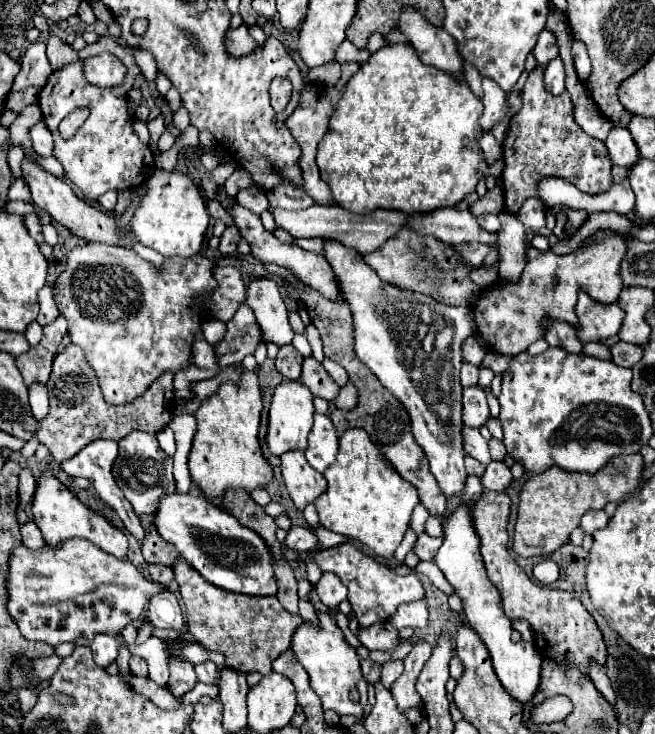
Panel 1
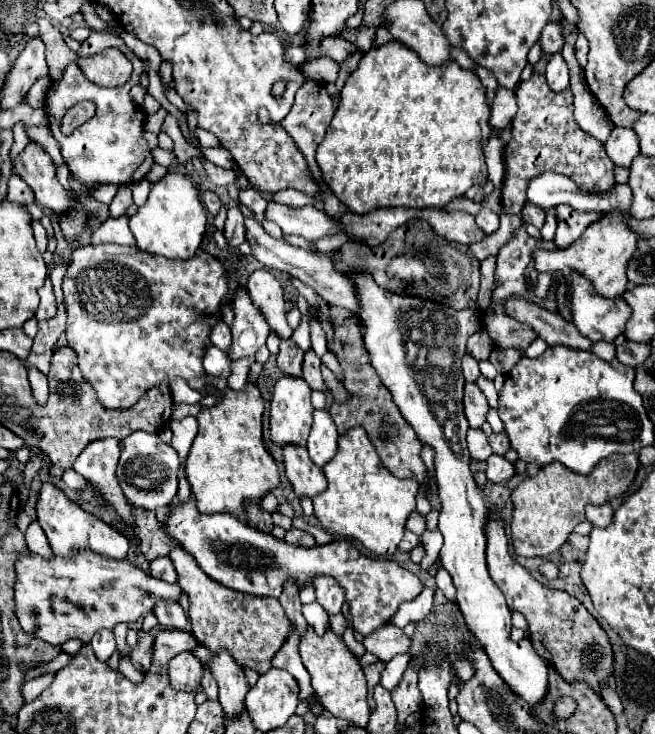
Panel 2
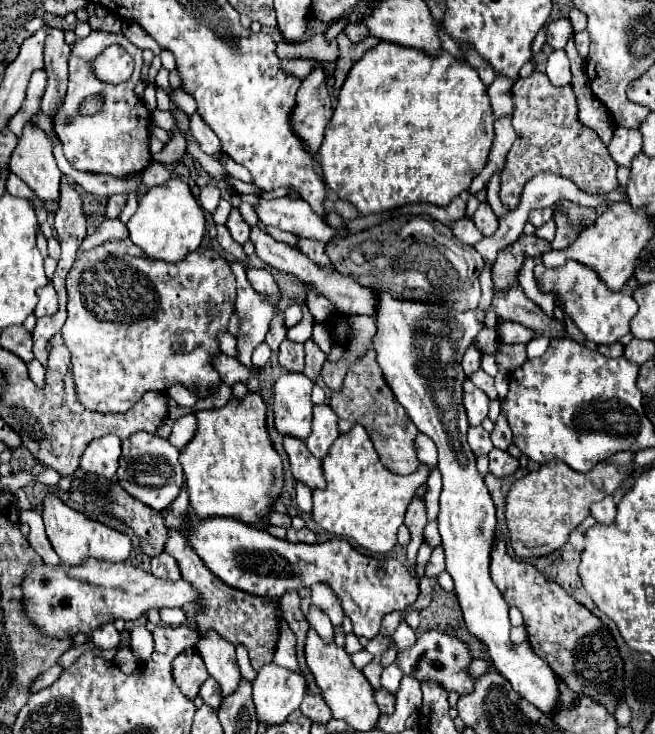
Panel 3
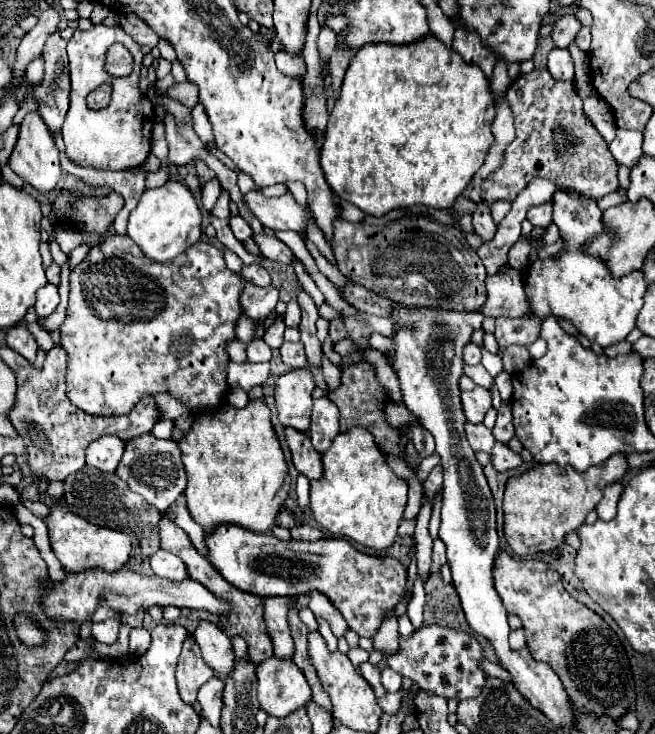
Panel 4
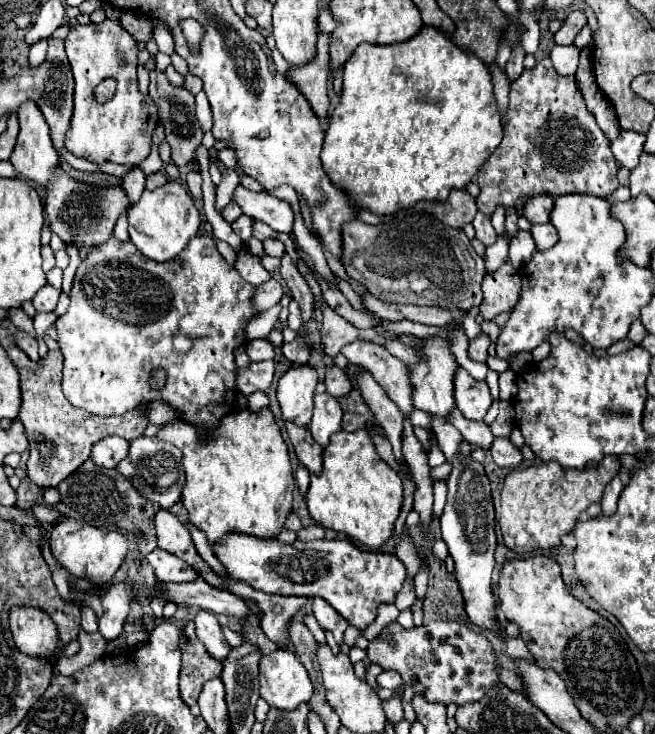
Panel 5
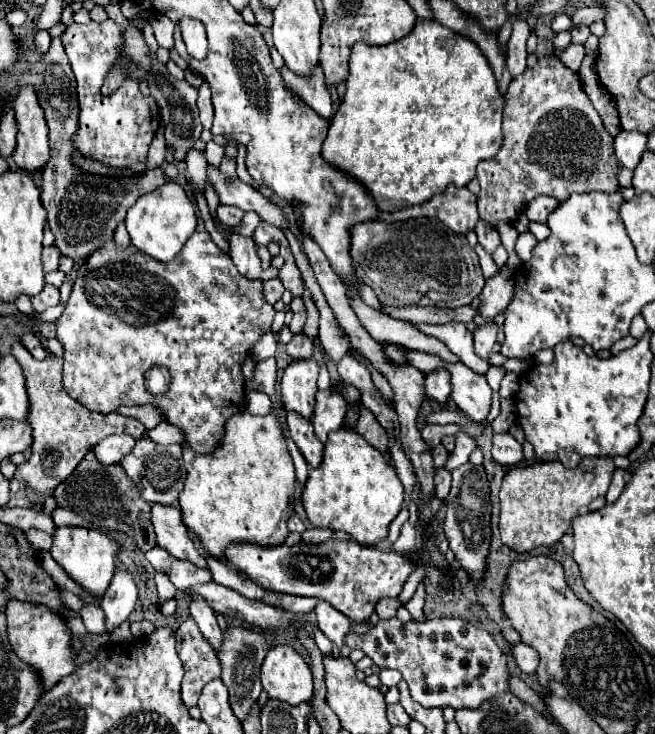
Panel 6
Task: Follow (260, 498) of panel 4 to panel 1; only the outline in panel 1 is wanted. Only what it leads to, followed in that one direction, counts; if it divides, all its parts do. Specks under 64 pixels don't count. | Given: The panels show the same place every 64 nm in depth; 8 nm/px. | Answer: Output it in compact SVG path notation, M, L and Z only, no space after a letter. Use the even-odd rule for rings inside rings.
M244 372L240 384L222 382L220 390L204 400L196 410L198 430L188 456L188 468L200 494L214 506L224 508L226 488L244 488L252 492L274 480L272 466L264 458L258 442L260 412L262 396L256 372Z

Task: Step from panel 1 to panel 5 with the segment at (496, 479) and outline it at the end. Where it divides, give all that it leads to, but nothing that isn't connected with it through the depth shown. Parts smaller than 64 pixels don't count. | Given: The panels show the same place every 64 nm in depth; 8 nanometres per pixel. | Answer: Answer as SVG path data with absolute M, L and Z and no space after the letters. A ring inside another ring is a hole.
M494 438L490 452L500 468L514 468L522 462L522 452L510 442L510 438Z

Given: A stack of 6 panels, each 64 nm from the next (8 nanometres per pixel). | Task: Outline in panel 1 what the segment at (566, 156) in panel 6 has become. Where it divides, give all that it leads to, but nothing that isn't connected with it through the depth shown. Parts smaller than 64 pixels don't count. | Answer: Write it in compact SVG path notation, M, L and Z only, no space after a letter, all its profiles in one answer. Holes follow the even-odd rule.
M534 68L524 84L522 90L522 108L514 114L510 128L506 132L506 138L502 142L502 154L504 154L504 172L502 172L502 184L504 184L504 204L510 214L516 214L526 198L536 196L536 184L546 176L558 176L572 184L576 184L578 190L588 194L600 194L606 192L612 186L612 162L608 158L604 142L588 136L582 132L582 128L574 122L572 114L572 100L568 92L562 92L560 96L552 96L544 88L544 76L540 68Z

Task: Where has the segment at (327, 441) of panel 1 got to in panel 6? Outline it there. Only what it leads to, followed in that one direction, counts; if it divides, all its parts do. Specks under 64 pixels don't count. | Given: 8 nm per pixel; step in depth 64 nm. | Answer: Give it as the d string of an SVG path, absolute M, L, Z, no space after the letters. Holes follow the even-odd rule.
M328 388L316 392L316 408L314 408L312 422L314 422L314 432L322 442L326 442L328 432L342 428L346 410L348 410L346 400L336 390Z

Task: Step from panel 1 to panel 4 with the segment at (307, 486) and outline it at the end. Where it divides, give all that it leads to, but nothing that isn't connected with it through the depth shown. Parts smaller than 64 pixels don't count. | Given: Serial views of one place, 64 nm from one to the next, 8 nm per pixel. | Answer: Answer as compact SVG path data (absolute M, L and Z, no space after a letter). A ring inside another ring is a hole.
M286 428L286 438L296 470L310 480L322 478L322 456L316 452L316 448L312 448L308 434L296 432L296 428Z

